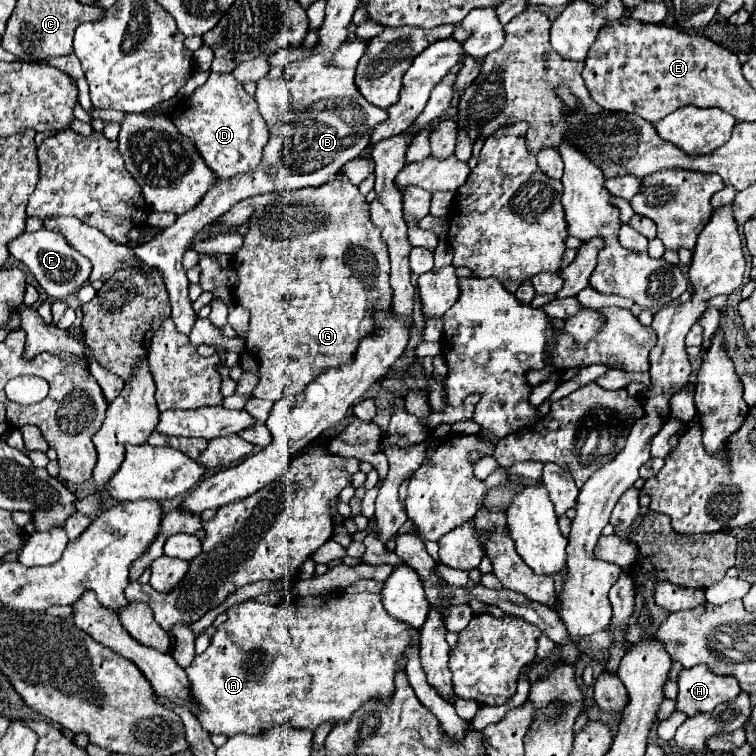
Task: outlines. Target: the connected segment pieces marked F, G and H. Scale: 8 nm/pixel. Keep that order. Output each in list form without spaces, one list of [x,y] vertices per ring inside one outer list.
[[[45,228],[37,232],[23,232],[21,236],[17,236],[17,240],[11,240],[9,254],[15,256],[21,264],[25,264],[33,272],[41,288],[55,300],[63,300],[65,296],[77,292],[91,274],[89,260],[85,260],[85,256],[81,256],[77,250],[73,250],[59,232],[51,232]]]
[[[345,176],[321,184],[321,188],[301,188],[283,192],[277,204],[257,208],[243,226],[243,246],[233,254],[237,282],[233,298],[251,312],[249,342],[245,346],[259,362],[261,380],[251,392],[255,398],[277,402],[289,394],[299,394],[309,382],[331,366],[347,364],[361,338],[373,332],[373,306],[391,306],[389,254],[381,230],[369,220],[369,204]]]
[[[697,664],[689,670],[681,670],[677,678],[677,686],[679,686],[679,692],[677,692],[675,706],[679,712],[685,712],[687,716],[695,716],[699,712],[711,712],[717,704],[735,700],[741,692],[739,682],[733,676],[717,676],[705,664]]]

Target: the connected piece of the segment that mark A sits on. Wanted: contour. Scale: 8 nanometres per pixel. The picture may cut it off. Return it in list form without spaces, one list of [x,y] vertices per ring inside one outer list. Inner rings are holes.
[[[337,592],[337,594],[327,594],[327,596],[307,596],[307,598],[299,598],[295,602],[283,602],[279,606],[269,606],[269,604],[259,604],[259,602],[243,602],[239,606],[231,606],[227,610],[229,618],[225,624],[221,624],[215,632],[215,636],[211,638],[209,648],[195,656],[193,662],[185,668],[187,678],[189,678],[189,688],[191,688],[191,698],[195,700],[199,714],[197,720],[201,722],[201,728],[207,734],[225,734],[225,736],[233,736],[237,732],[249,732],[249,734],[257,734],[265,728],[271,726],[293,726],[293,728],[307,728],[307,730],[315,730],[319,724],[331,720],[333,724],[337,722],[345,722],[349,720],[349,716],[367,700],[371,698],[383,698],[389,700],[393,694],[393,678],[395,678],[395,670],[399,666],[405,666],[405,648],[411,642],[419,640],[419,632],[415,632],[413,628],[409,628],[409,624],[403,624],[401,620],[389,616],[381,604],[381,596],[379,594],[345,594],[345,592]]]

